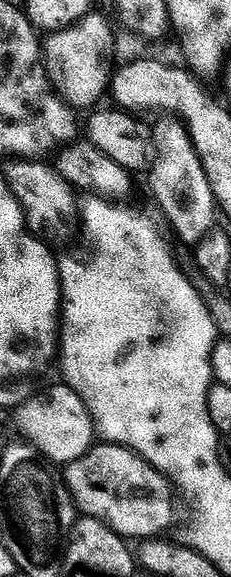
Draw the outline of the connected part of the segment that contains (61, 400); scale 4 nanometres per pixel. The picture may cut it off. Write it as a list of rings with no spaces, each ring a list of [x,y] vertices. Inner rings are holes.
[[[59,384],[52,387],[47,394],[41,394],[31,398],[28,404],[16,411],[16,430],[25,441],[41,452],[47,463],[65,468],[72,462],[80,461],[94,449],[94,417],[88,412],[84,400],[80,400],[80,396],[71,386]]]

